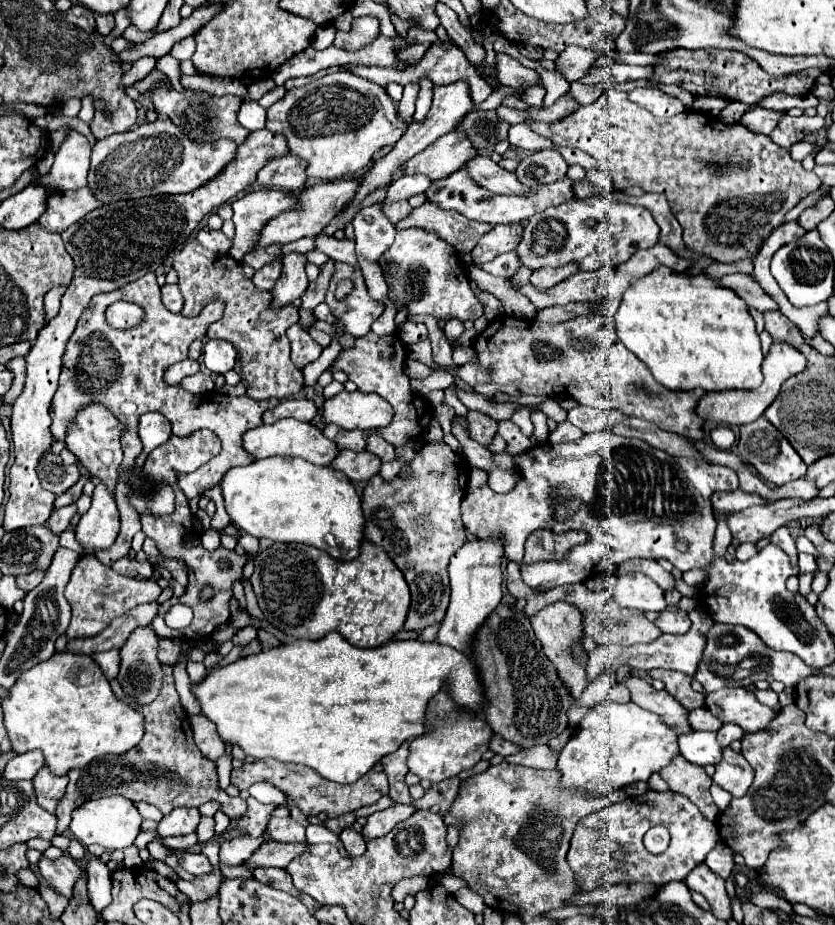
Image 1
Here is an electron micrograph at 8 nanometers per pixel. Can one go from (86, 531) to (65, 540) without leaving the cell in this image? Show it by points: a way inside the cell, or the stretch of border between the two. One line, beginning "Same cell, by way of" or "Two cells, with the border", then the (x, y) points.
Two cells, with the border (81, 515), (81, 520), (79, 521), (79, 524), (76, 528), (76, 538), (77, 543), (79, 543), (79, 545), (83, 547), (84, 557)

